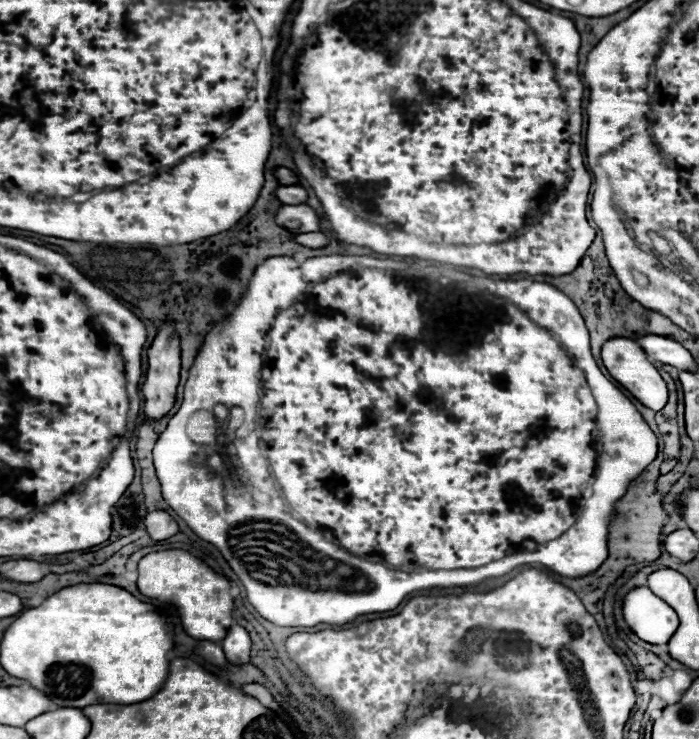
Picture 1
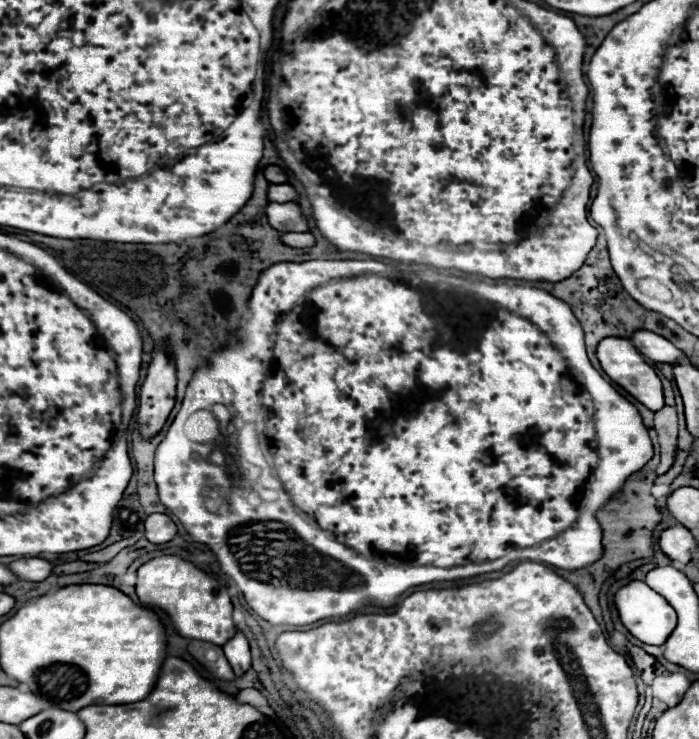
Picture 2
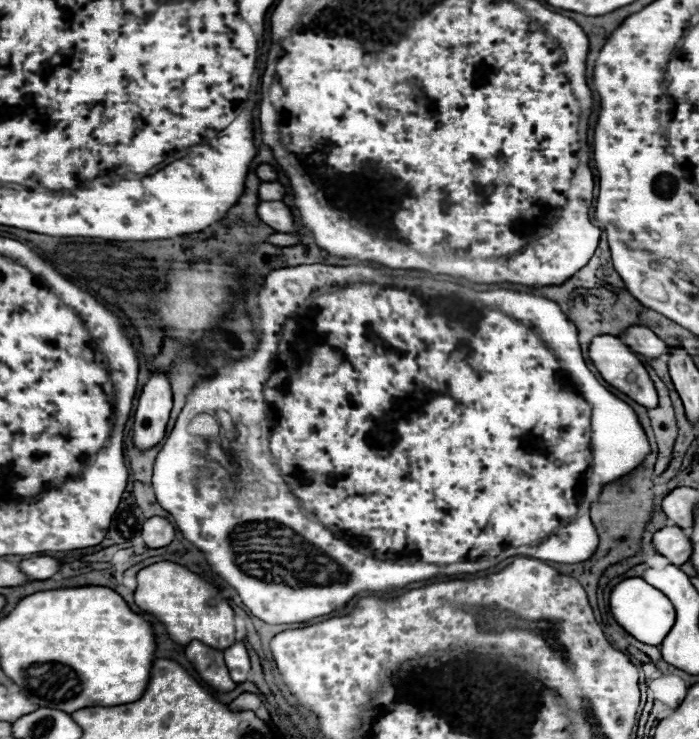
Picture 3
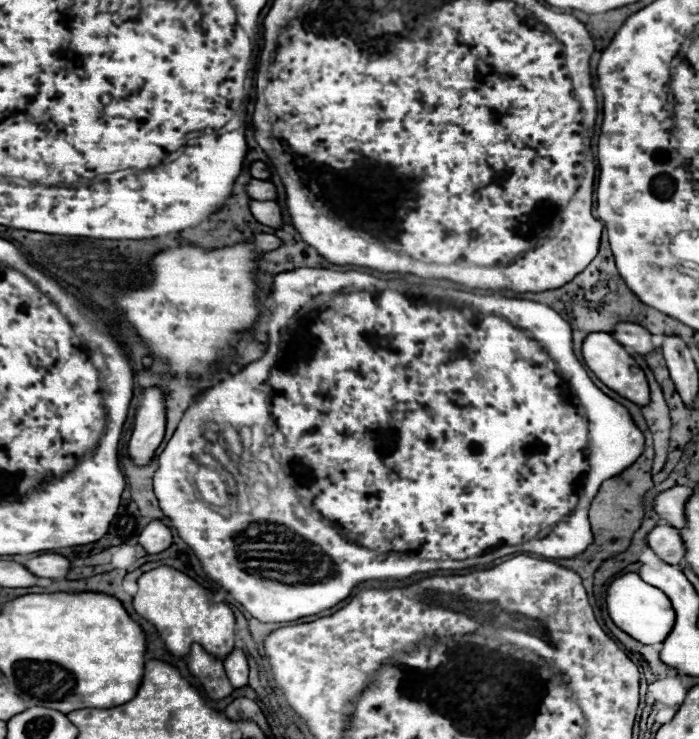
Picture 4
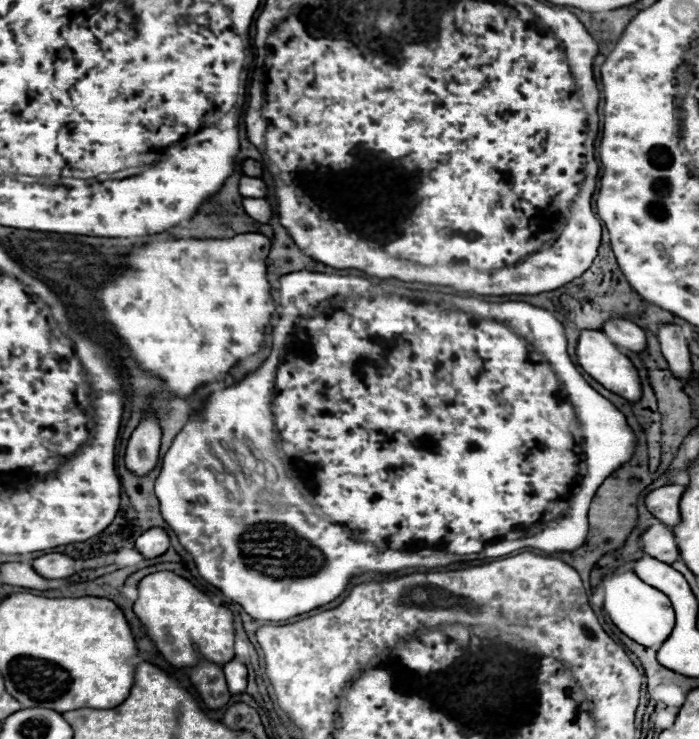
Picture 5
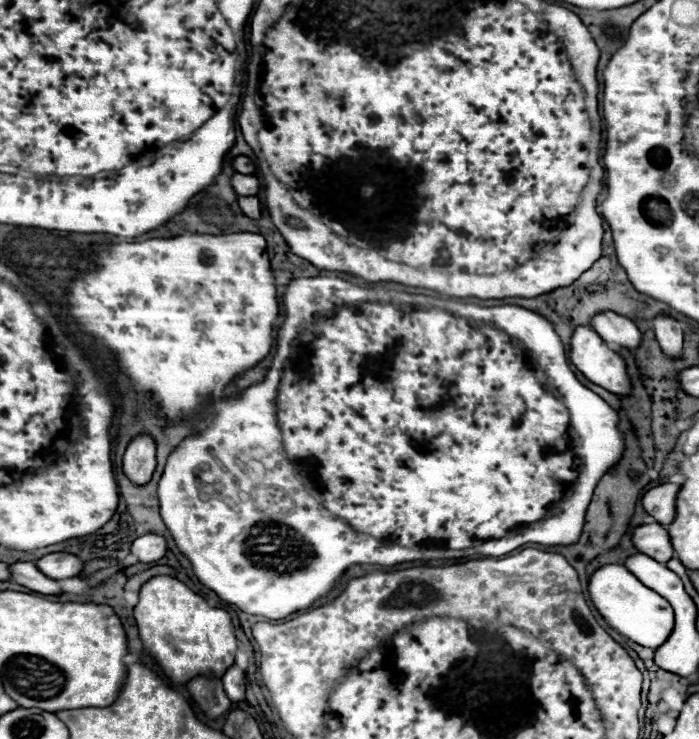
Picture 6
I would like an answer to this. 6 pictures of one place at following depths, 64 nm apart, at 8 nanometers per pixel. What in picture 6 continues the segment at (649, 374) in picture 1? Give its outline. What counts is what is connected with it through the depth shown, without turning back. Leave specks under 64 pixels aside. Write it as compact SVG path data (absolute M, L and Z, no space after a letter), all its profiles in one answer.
M586 326L574 330L570 360L590 382L612 394L630 396L632 382L624 358L610 350L594 330Z

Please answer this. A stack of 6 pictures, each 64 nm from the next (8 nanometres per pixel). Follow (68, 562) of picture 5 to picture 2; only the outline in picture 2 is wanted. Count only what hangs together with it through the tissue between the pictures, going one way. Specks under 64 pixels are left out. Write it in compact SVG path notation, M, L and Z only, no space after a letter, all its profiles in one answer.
M22 558L16 562L10 562L8 568L14 576L28 582L42 582L52 574L52 564L40 558Z

